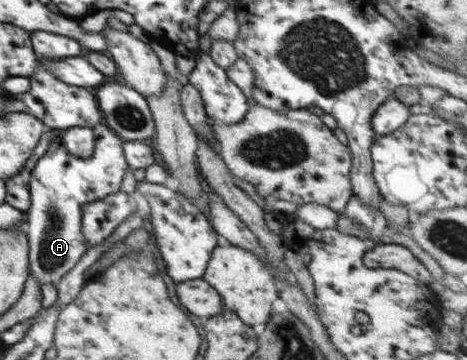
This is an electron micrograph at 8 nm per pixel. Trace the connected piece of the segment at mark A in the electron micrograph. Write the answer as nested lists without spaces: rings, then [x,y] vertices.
[[[99,122],[92,128],[95,134],[95,151],[91,156],[88,158],[73,156],[63,147],[59,138],[53,138],[47,148],[47,153],[37,160],[30,175],[30,207],[25,212],[27,221],[25,232],[29,243],[30,272],[35,276],[35,280],[41,282],[41,285],[57,283],[83,257],[88,250],[87,240],[83,236],[83,222],[81,222],[84,207],[92,201],[101,201],[107,195],[119,192],[123,175],[128,168],[124,156],[125,141],[104,122]]]

